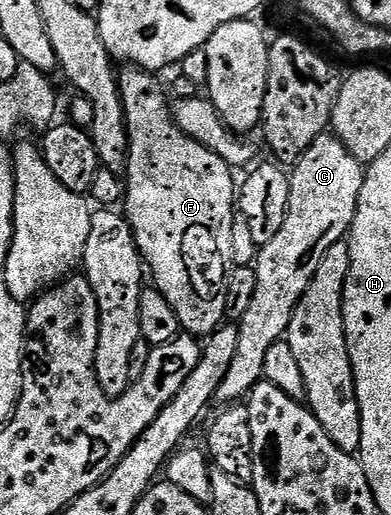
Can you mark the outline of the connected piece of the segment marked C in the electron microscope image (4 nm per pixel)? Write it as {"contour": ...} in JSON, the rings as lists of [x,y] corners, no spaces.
{"contour":[[[332,134],[315,138],[307,150],[292,165],[289,178],[289,209],[283,222],[283,230],[271,238],[271,242],[260,245],[255,261],[257,269],[257,285],[255,298],[251,298],[251,306],[247,314],[237,324],[239,330],[239,347],[235,350],[235,358],[231,362],[231,370],[227,370],[227,378],[217,391],[218,397],[225,402],[237,402],[248,397],[253,387],[263,378],[263,361],[267,358],[267,350],[275,346],[289,331],[289,323],[297,309],[297,303],[303,298],[307,286],[311,286],[311,278],[315,278],[315,270],[319,270],[319,262],[323,262],[323,254],[335,246],[335,242],[346,239],[347,233],[353,227],[355,210],[359,202],[361,187],[365,181],[366,169],[361,161],[356,160],[347,150],[341,139]]]}

